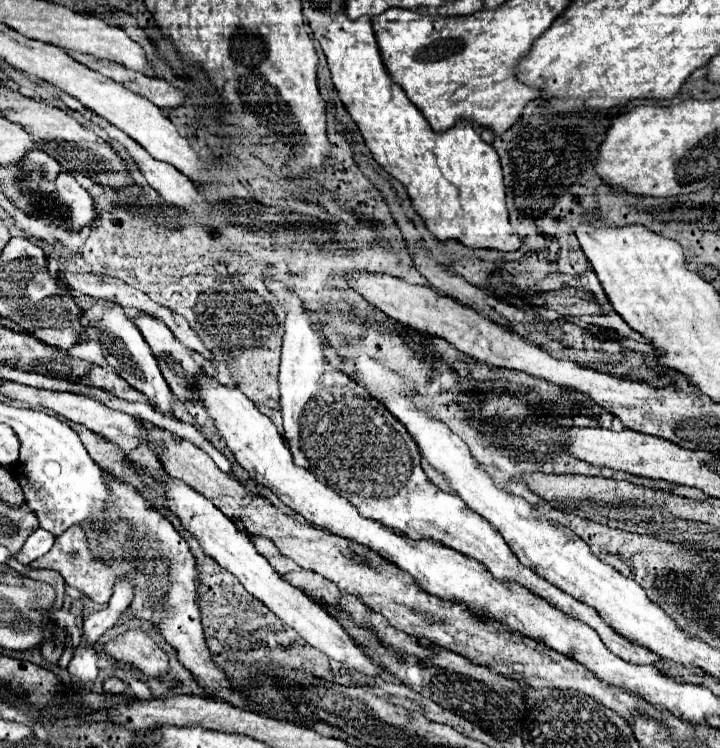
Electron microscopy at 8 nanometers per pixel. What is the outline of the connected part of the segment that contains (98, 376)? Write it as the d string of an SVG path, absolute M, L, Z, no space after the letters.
M92 368L92 376L88 376L88 380L82 380L82 384L88 384L88 386L96 386L96 388L104 388L104 390L110 390L114 392L116 396L128 400L128 402L148 402L146 396L142 396L138 390L132 390L126 380L122 380L114 370L110 368Z

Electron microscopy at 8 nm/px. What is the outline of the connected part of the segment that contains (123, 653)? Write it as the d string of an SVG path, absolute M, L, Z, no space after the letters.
M132 628L104 644L104 652L118 662L130 664L148 678L164 678L170 672L168 654L142 628Z

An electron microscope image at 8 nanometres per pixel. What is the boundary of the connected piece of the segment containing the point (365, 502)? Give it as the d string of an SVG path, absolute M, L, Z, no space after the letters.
M266 276L264 284L286 310L278 382L284 438L296 466L306 468L322 484L328 484L328 488L336 490L346 500L352 500L360 514L386 524L388 528L396 528L396 532L404 532L414 540L430 536L432 540L480 562L494 578L502 582L516 582L562 612L568 612L568 616L584 620L584 624L594 628L606 648L616 652L616 656L636 664L652 664L652 660L658 660L658 656L648 652L648 648L640 648L624 640L618 632L612 632L594 608L572 598L558 586L540 578L534 570L526 568L514 556L500 532L488 520L470 510L460 496L438 490L426 478L420 466L420 454L416 452L416 442L408 436L406 428L380 402L368 396L364 388L328 364L320 336L312 330L300 298L272 276Z

